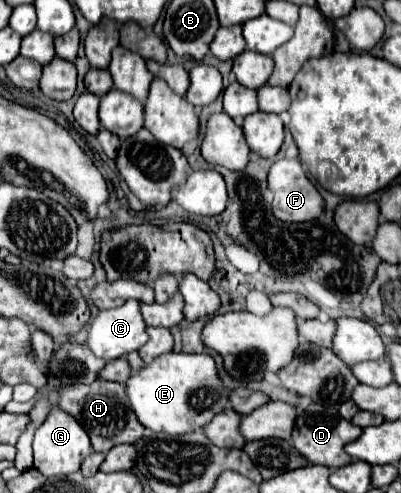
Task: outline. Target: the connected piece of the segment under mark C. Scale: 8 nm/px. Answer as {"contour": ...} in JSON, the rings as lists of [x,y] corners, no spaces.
{"contour":[[[127,300],[121,308],[99,310],[91,318],[87,346],[95,356],[115,360],[139,350],[149,340],[145,328],[139,302]]]}

